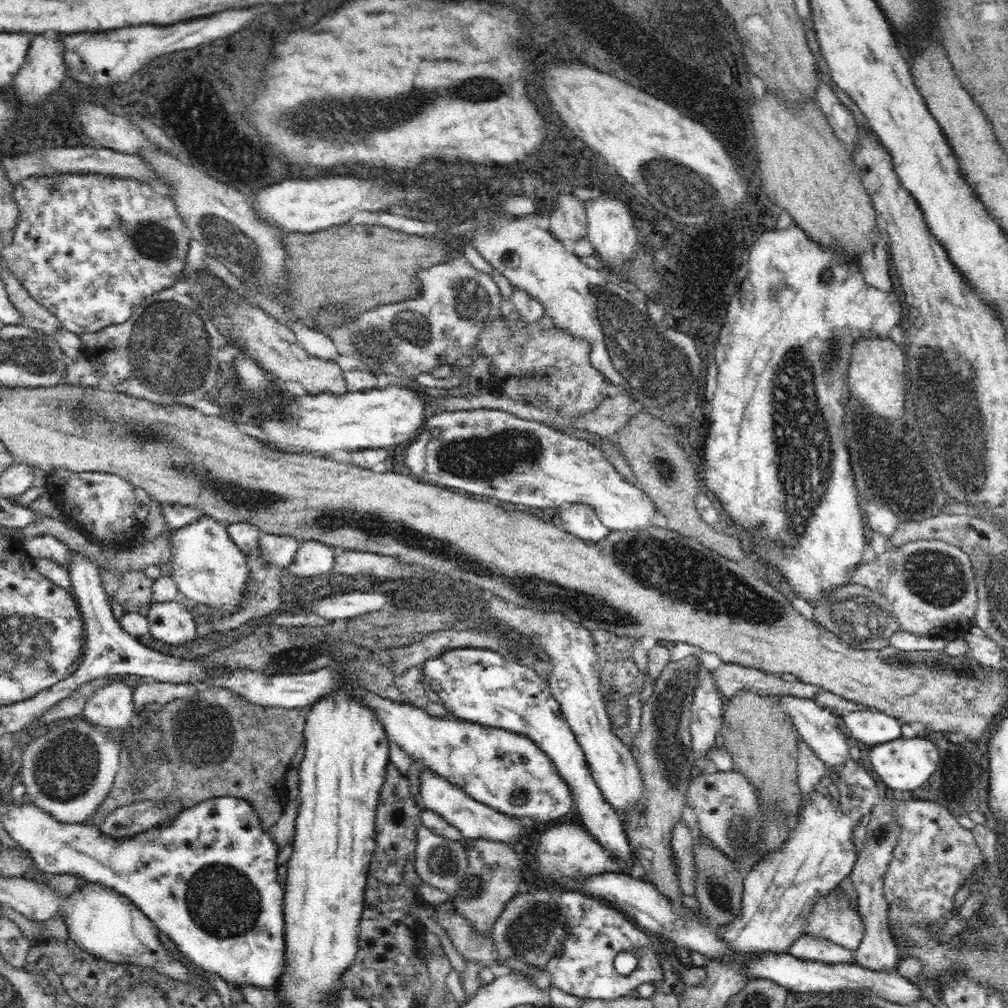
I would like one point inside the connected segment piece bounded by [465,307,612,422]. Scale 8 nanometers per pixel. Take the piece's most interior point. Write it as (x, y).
(548, 368)

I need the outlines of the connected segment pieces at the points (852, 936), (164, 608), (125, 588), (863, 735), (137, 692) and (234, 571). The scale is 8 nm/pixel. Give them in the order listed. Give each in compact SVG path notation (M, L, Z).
M836 884L832 890L828 890L826 894L818 896L808 914L804 916L802 920L802 932L798 934L798 937L802 935L806 937L812 937L816 939L824 939L834 944L838 944L847 948L848 950L858 950L861 942L864 940L866 934L866 925L863 919L861 909L852 908L852 902L850 902L850 896L846 894L843 886Z
M184 601L152 606L148 617L151 635L168 646L182 646L196 640L196 623Z
M102 571L101 579L109 596L114 596L126 610L138 610L139 607L149 604L153 580L146 577L144 572L132 571L126 573L125 579L120 583L118 579L114 579L112 573Z
M875 709L845 712L842 717L852 740L858 739L870 748L902 737L902 723Z
M150 683L142 684L133 688L133 704L144 706L152 704L154 706L168 704L176 698L188 698L196 692L197 685L195 684L174 684L174 683Z
M200 512L192 522L180 528L168 529L164 539L170 547L172 576L181 598L188 603L211 604L221 609L224 614L234 608L241 600L240 590L249 584L247 557L234 544L227 531L227 526L220 524L209 514Z

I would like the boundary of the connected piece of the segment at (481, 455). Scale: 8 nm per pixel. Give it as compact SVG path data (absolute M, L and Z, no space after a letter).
M478 407L437 411L431 416L427 413L418 434L410 440L404 452L404 462L406 468L410 468L408 473L418 480L451 490L466 490L470 494L492 496L534 508L588 506L613 532L651 524L651 517L655 514L652 502L644 498L640 485L628 483L602 454L590 441L565 435L541 421L529 421L496 408Z

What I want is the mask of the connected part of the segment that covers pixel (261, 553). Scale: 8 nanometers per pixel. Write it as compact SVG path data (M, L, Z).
M262 534L256 548L258 563L264 568L282 570L292 562L297 547L296 539L292 537Z

